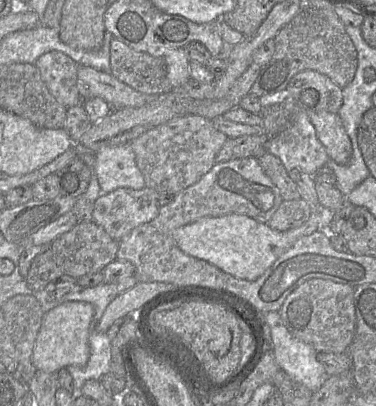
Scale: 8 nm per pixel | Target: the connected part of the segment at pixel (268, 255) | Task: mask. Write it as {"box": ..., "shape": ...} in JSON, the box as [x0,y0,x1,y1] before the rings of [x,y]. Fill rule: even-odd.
{"box":[173,205,335,280],"shape":[[[319,205],[300,227],[277,231],[268,224],[241,214],[204,217],[174,230],[173,238],[186,254],[205,260],[223,272],[244,280],[256,280],[299,238],[316,231],[327,231],[335,212]]]}

